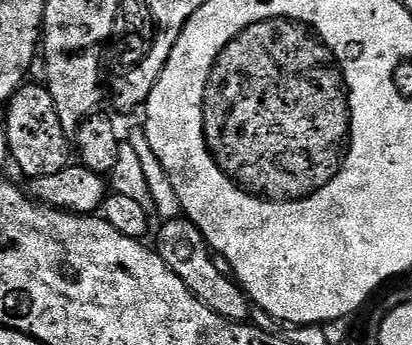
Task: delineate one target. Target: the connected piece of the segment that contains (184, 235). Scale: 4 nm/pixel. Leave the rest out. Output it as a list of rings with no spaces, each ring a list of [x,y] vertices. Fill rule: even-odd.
[[[180,217],[160,224],[155,248],[160,258],[163,259],[171,271],[186,284],[187,289],[204,306],[209,307],[220,317],[234,323],[246,322],[252,314],[252,306],[245,290],[237,284],[236,280],[226,275],[219,269],[220,264],[215,260],[214,254],[206,241],[205,236],[199,231],[196,224],[189,218]],[[219,266],[219,267],[218,267]]]

